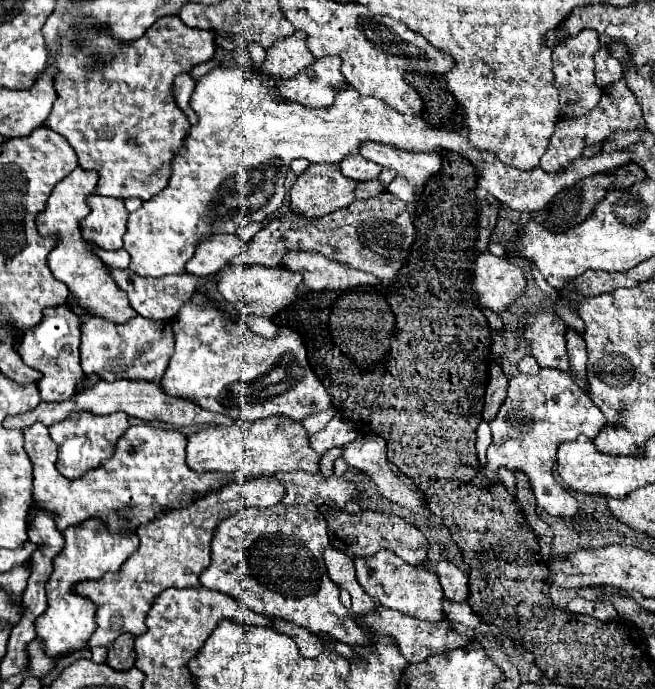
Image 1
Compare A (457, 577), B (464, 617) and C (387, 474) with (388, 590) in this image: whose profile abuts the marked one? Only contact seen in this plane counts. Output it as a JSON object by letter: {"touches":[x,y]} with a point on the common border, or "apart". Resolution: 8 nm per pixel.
{"A":{"touches":[437,578]},"B":{"touches":[442,608]},"C":"apart"}

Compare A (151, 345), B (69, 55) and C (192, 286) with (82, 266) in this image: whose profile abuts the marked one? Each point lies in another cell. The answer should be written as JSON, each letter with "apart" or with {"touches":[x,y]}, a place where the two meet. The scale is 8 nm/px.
{"A":{"touches":[111,321]},"B":{"touches":[95,171]},"C":{"touches":[120,291]}}

